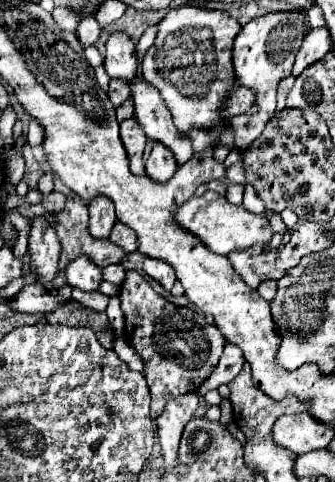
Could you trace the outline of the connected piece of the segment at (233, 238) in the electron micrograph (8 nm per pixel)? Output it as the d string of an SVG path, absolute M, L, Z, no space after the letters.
M208 190L202 196L192 196L188 202L184 202L176 210L174 222L180 228L184 228L186 232L200 238L200 242L204 242L204 246L208 250L212 250L214 254L228 254L228 252L236 250L236 248L248 248L248 246L256 246L256 244L266 244L272 238L272 228L270 228L270 224L268 224L268 220L264 216L252 214L244 206L230 204L226 200L226 196L220 196L214 190Z

